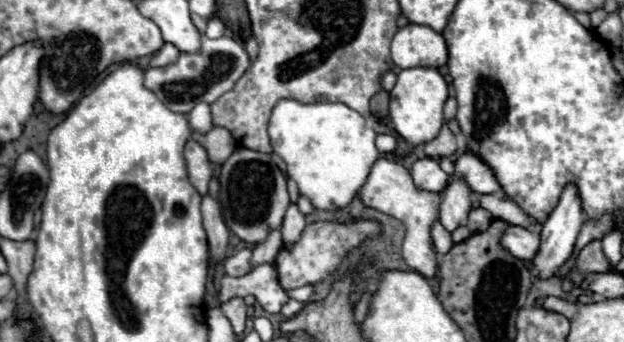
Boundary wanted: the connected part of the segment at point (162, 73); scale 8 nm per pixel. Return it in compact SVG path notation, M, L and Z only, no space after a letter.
M201 36L201 52L199 54L181 54L177 64L163 68L149 68L145 72L145 88L151 90L169 110L179 114L189 114L197 102L215 102L221 94L233 88L233 84L243 76L243 72L251 66L251 60L245 52L245 46L233 38L217 38L209 40Z

